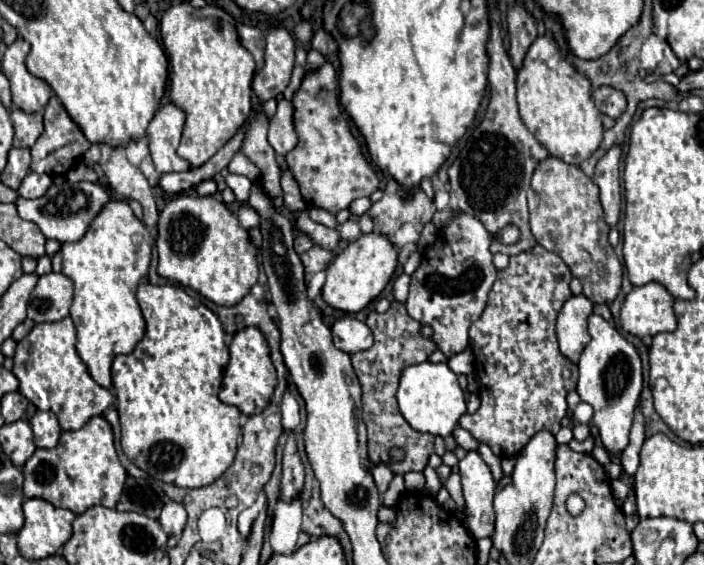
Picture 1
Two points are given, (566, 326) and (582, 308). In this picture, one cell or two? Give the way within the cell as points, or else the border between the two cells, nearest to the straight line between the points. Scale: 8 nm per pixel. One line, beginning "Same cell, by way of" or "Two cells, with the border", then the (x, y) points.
Same cell, by way of (578, 321)

